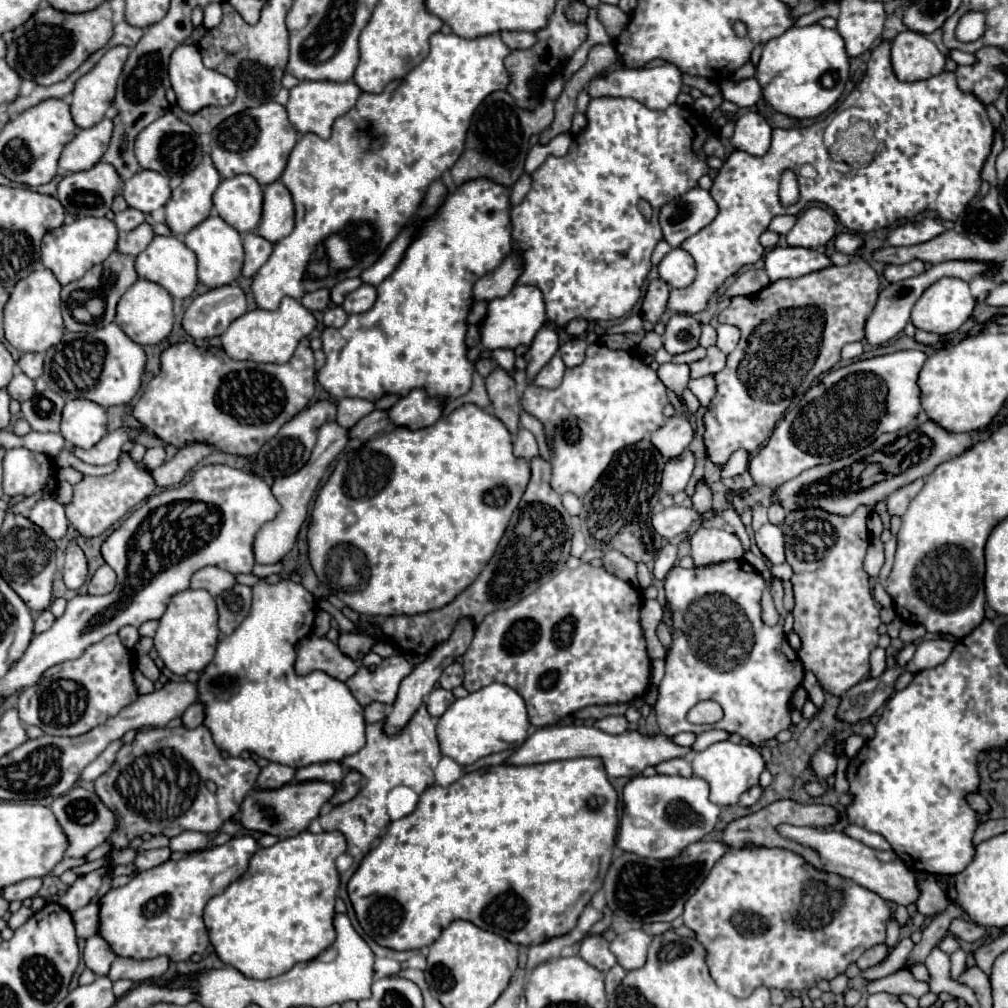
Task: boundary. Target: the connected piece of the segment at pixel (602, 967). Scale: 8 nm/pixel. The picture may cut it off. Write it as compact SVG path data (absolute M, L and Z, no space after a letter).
M586 936L580 942L580 958L600 972L608 972L616 964L616 956L610 952L610 944L604 936Z

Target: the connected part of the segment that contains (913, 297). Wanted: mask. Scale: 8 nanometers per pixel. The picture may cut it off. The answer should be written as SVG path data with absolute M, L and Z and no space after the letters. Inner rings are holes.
M952 260L952 262L942 262L942 264L936 264L936 266L930 266L926 272L922 272L920 276L914 276L914 278L908 278L904 282L896 282L896 284L888 284L880 296L878 296L878 302L872 310L872 314L866 318L866 324L864 324L864 334L866 334L866 342L870 346L880 346L888 340L892 340L896 334L900 334L904 330L904 326L910 322L910 310L912 306L916 304L916 300L922 296L922 292L934 284L936 280L944 278L944 276L950 276L950 278L962 278L966 282L970 282L972 278L986 278L986 270L990 266L988 264L980 264L980 262L972 262L972 260L966 260L966 262L958 262L958 260Z

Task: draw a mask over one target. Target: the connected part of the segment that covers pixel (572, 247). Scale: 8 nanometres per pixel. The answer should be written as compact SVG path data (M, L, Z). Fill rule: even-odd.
M602 96L602 98L592 98L588 108L586 108L586 118L588 118L588 126L584 128L582 134L574 136L568 154L562 158L556 156L548 156L544 160L542 166L538 166L538 170L530 176L532 178L532 186L530 192L526 194L526 198L512 208L512 240L514 240L514 248L522 248L522 260L524 260L524 270L522 276L518 278L516 284L534 284L542 290L544 294L544 302L546 302L546 314L548 320L554 322L556 326L566 326L572 318L586 318L586 320L616 320L622 318L624 314L628 314L632 310L632 306L638 302L640 298L640 288L642 282L646 278L646 274L650 272L650 254L654 250L654 246L662 240L662 230L658 224L658 212L660 206L666 204L668 200L682 196L684 192L688 192L690 188L698 186L698 178L702 174L708 174L708 162L706 162L706 154L702 150L704 138L710 134L706 132L702 126L700 130L696 130L698 122L694 122L692 118L684 118L684 110L678 104L668 106L666 110L650 110L644 104L632 100L632 98L612 98L612 96ZM644 198L650 202L652 206L652 216L650 220L646 220L640 210L638 210L638 200Z

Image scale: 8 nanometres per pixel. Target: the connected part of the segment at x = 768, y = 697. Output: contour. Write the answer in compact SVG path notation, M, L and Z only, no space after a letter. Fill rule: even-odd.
M744 558L740 560L726 560L718 564L698 566L692 570L684 570L682 566L674 566L666 580L666 600L672 608L672 644L666 650L666 674L658 686L658 700L654 704L654 714L658 720L658 726L662 734L670 736L670 732L694 732L702 734L712 728L722 728L728 732L736 732L742 738L750 740L754 746L764 744L764 740L774 738L778 732L786 730L790 726L790 698L794 690L802 684L804 678L804 666L798 658L798 654L792 650L792 646L786 640L786 634L782 630L786 610L782 604L782 582L778 578L772 578L770 594L774 598L776 610L780 614L780 620L776 626L766 626L762 622L762 594L768 588L766 578ZM700 700L714 700L724 708L724 718L716 724L690 724L686 720L686 714L692 706L696 706Z

